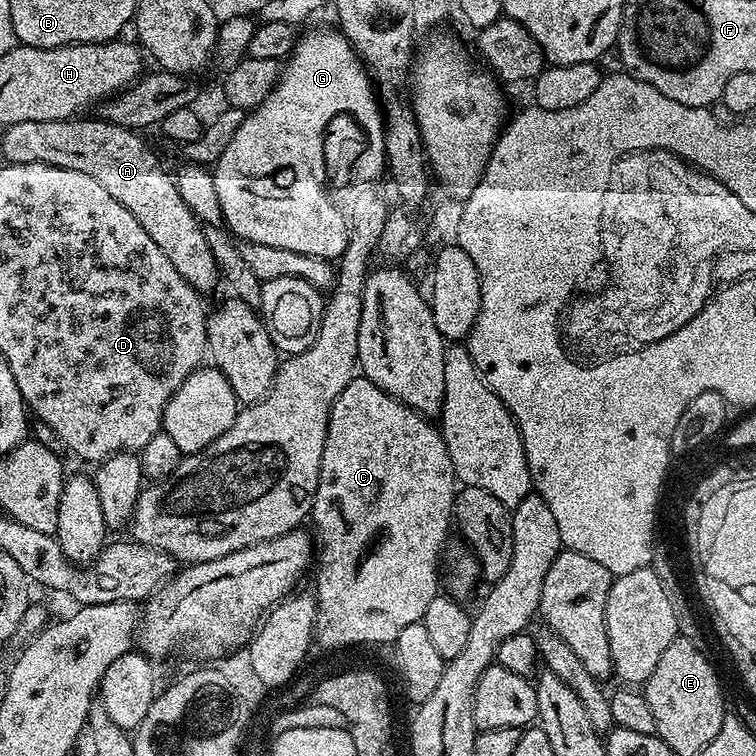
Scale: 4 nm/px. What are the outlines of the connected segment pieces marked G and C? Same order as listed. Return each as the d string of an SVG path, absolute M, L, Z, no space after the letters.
M316 28L305 36L303 33L292 45L292 54L287 57L274 90L245 115L242 126L238 126L234 138L230 138L226 150L222 150L222 158L214 165L212 177L214 190L218 190L220 214L227 231L237 241L294 250L294 254L306 254L329 262L339 261L348 245L347 227L332 228L333 217L318 214L320 179L324 177L320 169L320 136L324 132L324 120L328 120L331 112L348 106L359 111L364 125L375 130L378 140L383 139L378 92L351 42L339 30L327 32L324 28Z
M357 378L350 382L350 386L346 386L346 390L342 390L342 394L338 394L338 398L334 402L334 406L330 410L330 418L328 419L328 429L326 430L326 446L322 450L322 466L318 474L318 490L314 494L314 502L312 503L312 514L310 524L316 527L314 531L314 540L318 545L318 564L320 560L320 569L316 572L316 589L314 595L316 597L316 631L314 640L317 645L321 644L324 648L344 648L347 644L388 644L391 645L398 638L398 634L402 634L402 630L406 630L406 626L418 624L423 621L426 614L426 606L430 606L430 602L434 602L434 598L438 594L436 588L436 567L440 564L440 551L444 548L444 543L448 540L448 527L454 524L454 509L456 506L456 494L458 491L458 481L456 471L454 470L454 462L450 462L450 450L446 450L446 442L444 435L440 432L439 427L423 412L416 412L410 406L406 406L401 400L396 400L390 394L386 394L374 382L363 378Z

